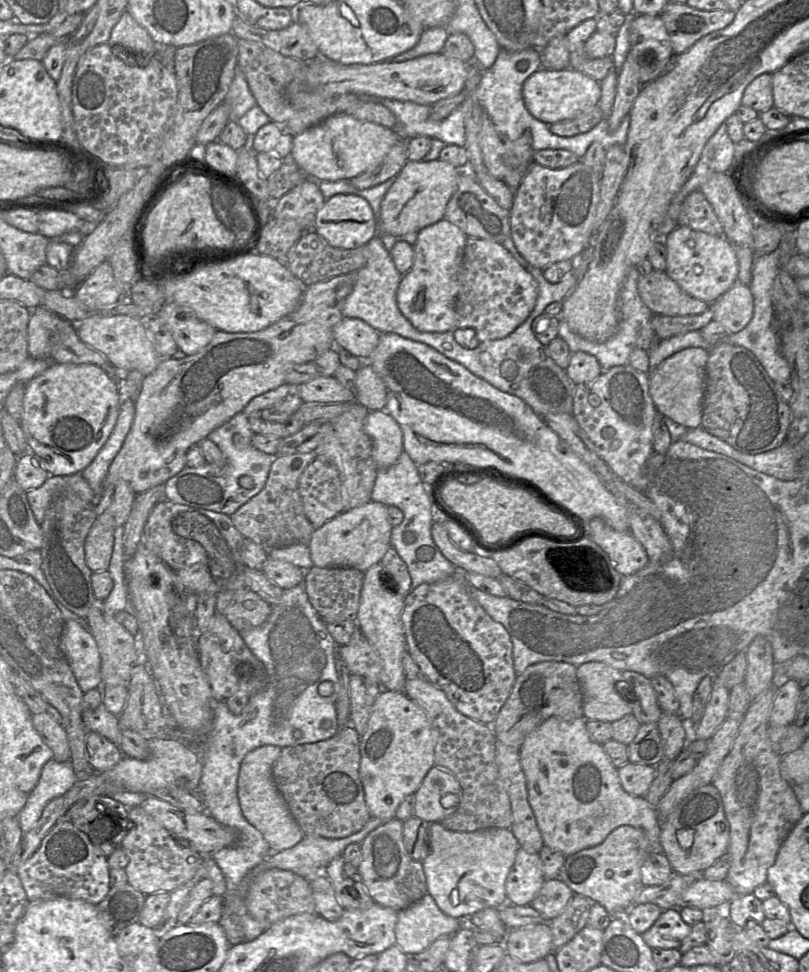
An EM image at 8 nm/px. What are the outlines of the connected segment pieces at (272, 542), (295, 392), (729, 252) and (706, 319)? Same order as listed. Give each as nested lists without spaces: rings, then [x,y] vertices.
[[[313,451],[276,455],[263,489],[230,516],[244,538],[260,545],[266,551],[294,543],[309,544],[315,529],[305,515],[298,481],[305,468],[315,458]]]
[[[284,383],[276,389],[254,397],[243,409],[248,417],[263,409],[275,409],[284,413],[295,413],[305,403],[299,392],[299,385]]]
[[[677,226],[666,235],[664,244],[665,273],[693,298],[711,304],[737,282],[738,263],[735,246],[724,236],[713,236],[687,226]]]
[[[710,305],[704,312],[689,316],[653,315],[651,327],[656,339],[664,340],[678,334],[699,331],[713,319],[713,308]]]

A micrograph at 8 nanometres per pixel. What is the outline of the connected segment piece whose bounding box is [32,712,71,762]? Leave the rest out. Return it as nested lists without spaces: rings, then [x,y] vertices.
[[[47,712],[33,714],[32,722],[43,742],[54,752],[54,759],[60,762],[70,761],[69,741],[61,723]]]

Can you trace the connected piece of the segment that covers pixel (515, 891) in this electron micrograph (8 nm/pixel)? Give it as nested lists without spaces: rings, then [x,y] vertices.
[[[519,848],[506,879],[507,903],[531,905],[546,881],[539,854]]]

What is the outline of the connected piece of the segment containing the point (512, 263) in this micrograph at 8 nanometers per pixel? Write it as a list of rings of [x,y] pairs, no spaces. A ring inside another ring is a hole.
[[[468,236],[455,303],[455,327],[471,328],[479,342],[502,339],[520,326],[534,309],[537,283],[502,244]]]

